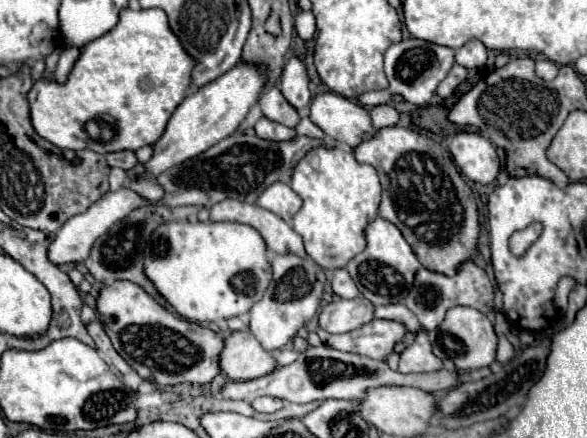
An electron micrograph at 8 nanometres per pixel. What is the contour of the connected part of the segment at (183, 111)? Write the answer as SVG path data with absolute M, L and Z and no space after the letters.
M239 61L225 75L187 95L175 109L173 117L169 119L161 139L153 145L155 153L145 163L147 175L157 177L165 169L179 165L191 157L197 157L199 153L207 151L221 139L235 133L241 121L247 117L249 109L259 99L263 89L265 89L265 69L257 69L257 65L245 65L245 61Z

